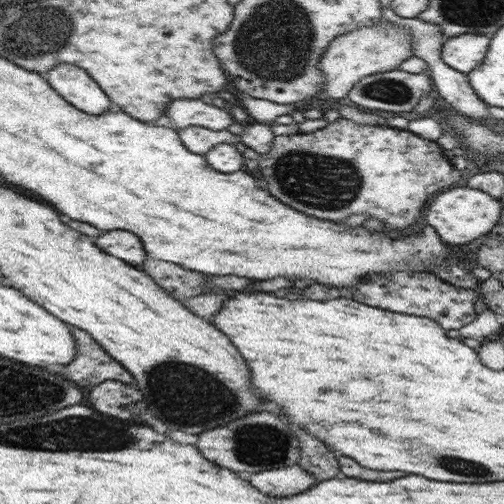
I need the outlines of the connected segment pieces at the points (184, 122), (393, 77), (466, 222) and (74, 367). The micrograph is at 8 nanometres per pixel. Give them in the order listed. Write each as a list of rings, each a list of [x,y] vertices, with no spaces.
[[[172,100],[164,116],[172,122],[174,128],[183,129],[187,126],[203,126],[212,130],[228,130],[230,124],[236,122],[231,112],[206,104],[202,100]]]
[[[395,69],[388,72],[378,72],[370,76],[358,79],[358,82],[349,90],[347,97],[357,106],[372,110],[386,112],[410,112],[419,103],[423,95],[431,92],[434,88],[430,75],[425,72],[412,74],[404,70]]]
[[[468,186],[456,187],[440,192],[436,200],[428,206],[428,224],[446,240],[448,244],[467,244],[476,238],[486,236],[500,217],[502,202],[487,192]]]
[[[70,326],[72,334],[76,338],[78,356],[70,366],[66,366],[66,374],[70,380],[74,380],[78,386],[93,388],[105,380],[118,380],[126,384],[135,384],[135,378],[117,360],[114,360],[99,342],[92,340],[90,334],[84,330],[78,330],[76,326]]]

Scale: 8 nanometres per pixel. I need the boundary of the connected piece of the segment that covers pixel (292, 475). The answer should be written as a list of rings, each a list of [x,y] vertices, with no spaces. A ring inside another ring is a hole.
[[[298,463],[292,466],[280,468],[280,470],[264,470],[256,472],[250,482],[262,490],[264,494],[274,496],[286,496],[286,494],[298,494],[302,490],[308,490],[314,484],[314,478],[306,472]]]

